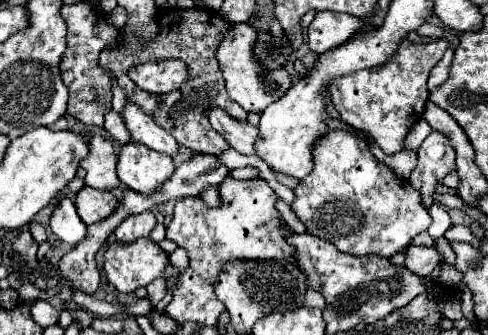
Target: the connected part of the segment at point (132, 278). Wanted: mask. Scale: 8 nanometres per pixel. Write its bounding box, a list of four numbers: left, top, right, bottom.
[104,237,170,293]

